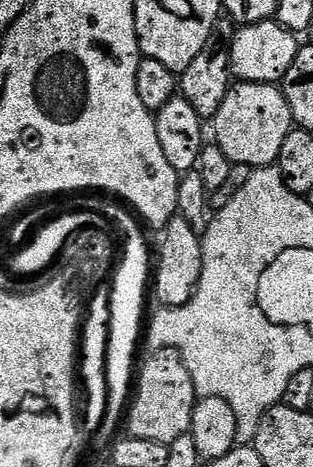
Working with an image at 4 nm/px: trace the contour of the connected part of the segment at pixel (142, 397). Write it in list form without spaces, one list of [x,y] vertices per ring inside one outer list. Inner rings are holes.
[[[152,349],[150,353],[144,360],[143,367],[141,362],[137,370],[137,381],[133,386],[135,399],[131,402],[126,433],[132,438],[169,444],[177,440],[177,436],[189,433],[197,395],[189,376],[189,368],[185,368],[178,352]]]

